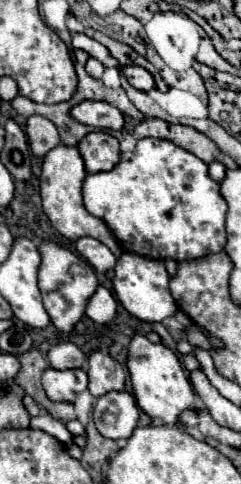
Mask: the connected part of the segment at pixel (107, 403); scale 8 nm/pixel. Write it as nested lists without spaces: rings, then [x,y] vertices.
[[[124,389],[106,393],[94,405],[96,429],[108,439],[128,439],[138,425],[138,417],[140,409],[136,405],[136,397]]]

